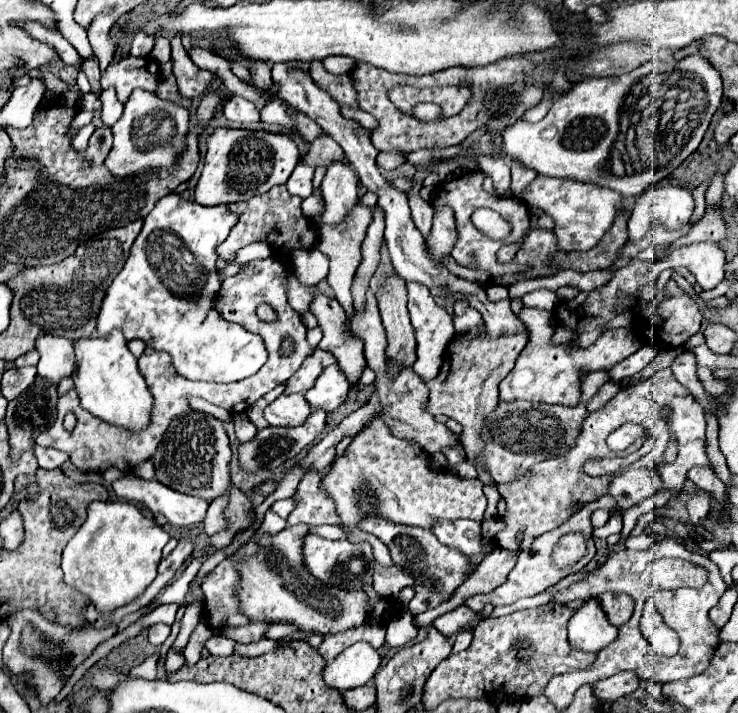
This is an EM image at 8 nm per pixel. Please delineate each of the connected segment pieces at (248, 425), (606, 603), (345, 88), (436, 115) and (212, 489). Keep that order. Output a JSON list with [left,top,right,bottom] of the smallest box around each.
[[232,413,257,443],[598,594,634,628],[310,60,358,108],[410,102,442,122],[152,412,232,500]]

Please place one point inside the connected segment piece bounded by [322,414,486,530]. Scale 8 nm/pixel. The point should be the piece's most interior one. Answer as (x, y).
(380, 475)

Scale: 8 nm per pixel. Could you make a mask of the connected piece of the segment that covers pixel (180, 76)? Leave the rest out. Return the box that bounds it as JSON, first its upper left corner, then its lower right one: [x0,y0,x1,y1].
[170,36,214,98]

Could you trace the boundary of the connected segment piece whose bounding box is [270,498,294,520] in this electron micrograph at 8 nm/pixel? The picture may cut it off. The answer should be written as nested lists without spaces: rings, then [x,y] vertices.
[[[288,498],[288,500],[276,500],[272,506],[270,506],[270,510],[272,512],[276,512],[280,518],[288,518],[288,514],[290,514],[290,510],[294,508],[294,502]]]

